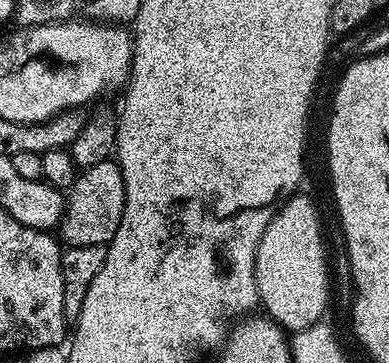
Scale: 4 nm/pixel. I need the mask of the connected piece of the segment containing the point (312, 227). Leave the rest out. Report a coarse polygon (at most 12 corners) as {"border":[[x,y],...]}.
{"border":[[294,195],[255,255],[260,304],[282,329],[329,305],[321,221]]}

